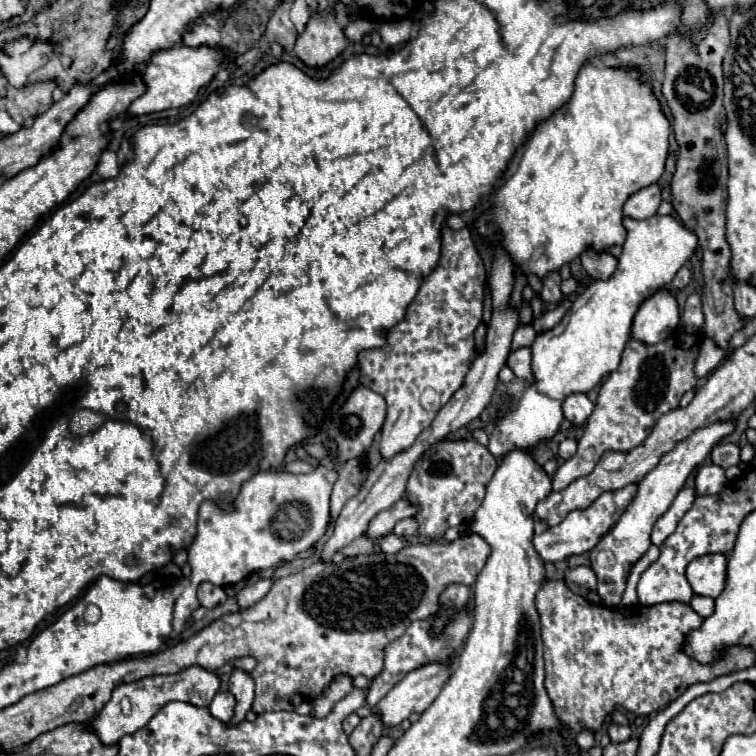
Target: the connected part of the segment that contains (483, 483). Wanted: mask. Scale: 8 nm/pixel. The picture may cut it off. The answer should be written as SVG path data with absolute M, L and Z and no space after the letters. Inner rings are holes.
M443 439L427 449L417 459L405 487L405 499L419 507L413 517L419 525L419 535L437 541L449 527L469 523L485 497L487 483L491 481L495 469L497 459L475 439Z

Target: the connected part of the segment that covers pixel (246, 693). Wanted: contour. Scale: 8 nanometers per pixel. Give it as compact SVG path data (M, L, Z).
M233 669L233 675L229 679L229 691L237 699L235 719L231 719L231 723L239 723L245 719L245 713L251 709L253 699L255 699L255 683L253 683L251 675L243 669Z

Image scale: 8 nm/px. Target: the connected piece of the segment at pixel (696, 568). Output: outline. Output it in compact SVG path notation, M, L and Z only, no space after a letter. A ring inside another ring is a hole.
M703 555L689 563L687 579L697 595L717 597L727 583L727 557L717 555Z

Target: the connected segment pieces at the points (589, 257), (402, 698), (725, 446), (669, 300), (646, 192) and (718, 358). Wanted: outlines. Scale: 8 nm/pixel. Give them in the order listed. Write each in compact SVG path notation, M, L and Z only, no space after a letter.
M585 251L581 255L581 265L589 273L591 279L607 279L613 275L613 271L617 267L617 259L607 251L603 251L603 253Z
M431 663L431 667L419 667L419 671L411 671L411 675L405 675L403 681L399 681L377 705L363 705L356 714L363 719L367 715L377 715L385 727L397 727L401 725L411 713L423 713L439 695L439 689L451 675L451 663L447 667L439 667L439 663Z
M719 443L713 447L711 457L715 457L715 463L721 467L731 467L739 463L739 447L733 443Z
M667 289L663 295L655 295L655 299L647 299L631 325L631 337L645 343L655 345L669 339L679 325L679 307L675 295Z
M657 185L643 187L643 191L637 191L631 195L623 207L623 215L631 219L647 219L657 213L661 203L661 193Z
M703 337L703 341L701 341L701 351L699 351L699 357L697 357L695 369L693 369L695 377L701 379L701 377L709 375L709 373L725 359L725 353L727 353L727 351L721 349L713 339Z

